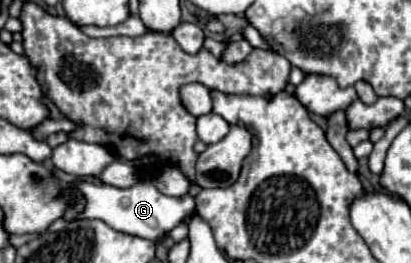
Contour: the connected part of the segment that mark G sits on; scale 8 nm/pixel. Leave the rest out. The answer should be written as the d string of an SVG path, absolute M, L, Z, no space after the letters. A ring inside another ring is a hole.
M79 181L79 183L75 183L75 187L87 199L85 211L79 217L101 219L117 231L123 231L129 235L139 235L139 237L145 237L151 241L163 239L175 225L181 223L181 219L185 215L191 215L195 211L195 201L191 195L185 195L183 199L167 197L151 181L137 181L129 189L119 189L119 187L111 187L111 185L95 185L95 183L87 183L87 181Z

